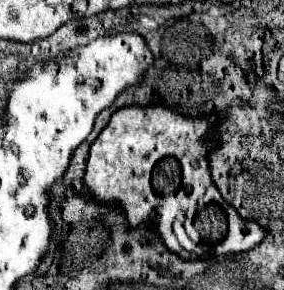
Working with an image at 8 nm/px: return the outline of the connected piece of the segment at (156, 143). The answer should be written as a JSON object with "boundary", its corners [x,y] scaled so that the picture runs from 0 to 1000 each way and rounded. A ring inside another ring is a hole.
{"boundary":[[[461,366],[412,379],[391,421],[320,497],[306,586],[264,669],[306,697],[412,710],[440,745],[454,793],[482,793],[489,779],[518,772],[553,779],[581,855],[637,897],[701,897],[701,876],[651,869],[637,855],[609,807],[616,766],[644,772],[680,841],[722,841],[729,876],[757,862],[870,869],[905,855],[940,814],[933,793],[898,766],[849,759],[835,724],[778,683],[771,655],[743,628],[729,586],[729,517],[743,517],[750,490],[729,490],[729,469],[750,428],[757,400],[665,414],[630,407],[630,393],[602,393],[602,379],[574,379],[574,366]],[[616,586],[637,600],[630,655],[595,676],[553,676],[532,641],[539,600]]]}

